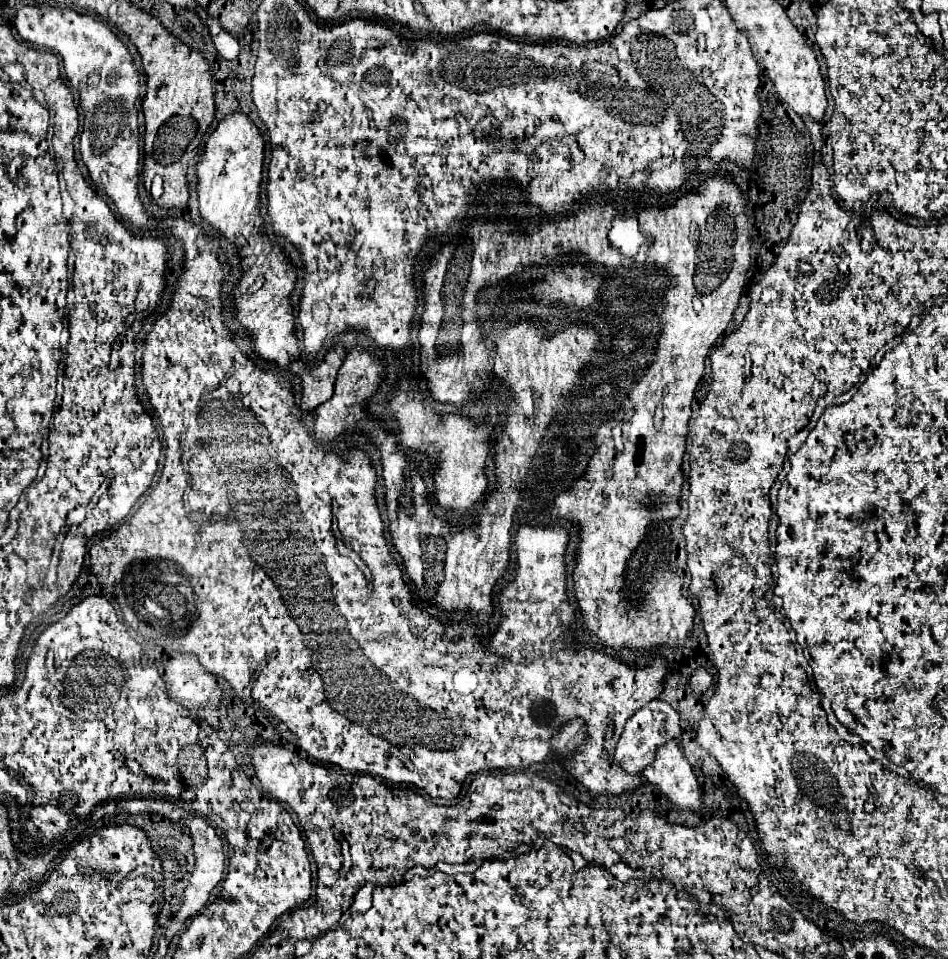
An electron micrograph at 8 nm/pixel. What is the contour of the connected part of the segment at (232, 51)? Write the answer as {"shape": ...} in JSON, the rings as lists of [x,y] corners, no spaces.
{"shape":[[[221,31],[217,37],[213,37],[213,45],[215,45],[217,55],[221,59],[235,59],[239,55],[239,43],[237,43],[237,39],[231,37],[225,31]]]}

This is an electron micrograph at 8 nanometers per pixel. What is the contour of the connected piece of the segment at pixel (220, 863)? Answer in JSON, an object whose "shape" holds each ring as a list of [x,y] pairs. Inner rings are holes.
{"shape":[[[195,817],[187,823],[189,831],[191,831],[191,837],[193,837],[193,851],[195,851],[195,869],[193,869],[193,875],[189,879],[189,887],[186,887],[184,891],[184,902],[181,905],[180,910],[170,919],[165,935],[169,940],[182,929],[184,923],[191,917],[198,914],[209,899],[209,893],[211,889],[223,879],[223,867],[225,867],[225,855],[223,855],[223,843],[221,839],[217,837],[217,833],[213,837],[207,835],[207,831],[215,831],[211,825],[205,823],[205,819],[201,817]]]}

